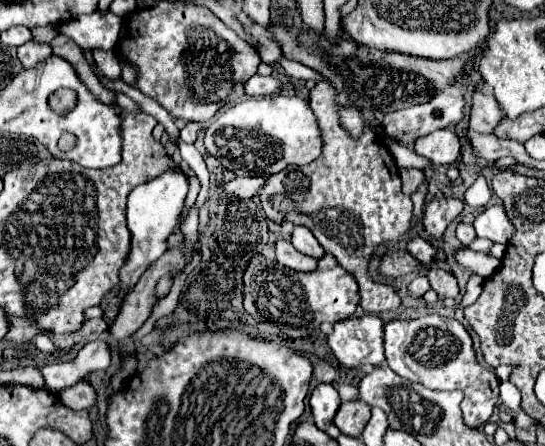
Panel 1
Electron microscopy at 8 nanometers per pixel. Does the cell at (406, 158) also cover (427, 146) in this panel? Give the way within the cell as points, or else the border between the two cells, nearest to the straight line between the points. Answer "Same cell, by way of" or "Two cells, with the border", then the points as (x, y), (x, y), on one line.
Two cells, with the border (412, 148), (415, 150), (415, 153), (418, 153), (419, 155), (426, 157), (429, 161), (432, 161), (434, 165)

